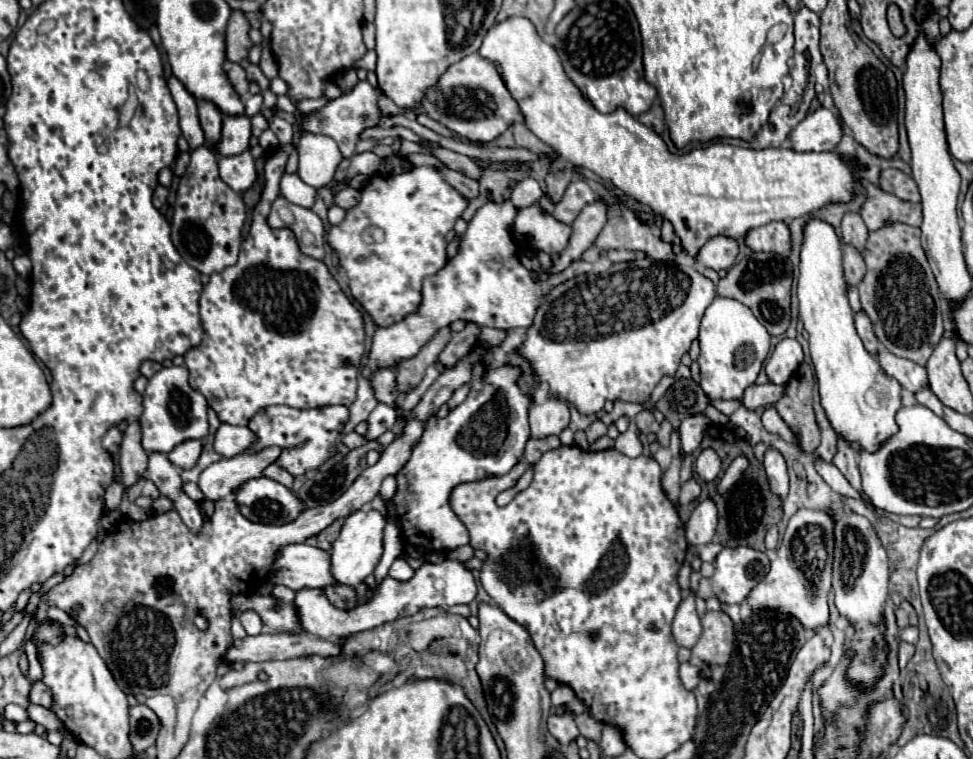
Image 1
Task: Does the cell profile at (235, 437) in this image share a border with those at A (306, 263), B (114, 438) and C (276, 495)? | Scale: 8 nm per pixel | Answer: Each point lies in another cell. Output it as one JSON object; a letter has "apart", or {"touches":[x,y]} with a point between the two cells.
{"A":{"touches":[234,424]},"B":"apart","C":"apart"}

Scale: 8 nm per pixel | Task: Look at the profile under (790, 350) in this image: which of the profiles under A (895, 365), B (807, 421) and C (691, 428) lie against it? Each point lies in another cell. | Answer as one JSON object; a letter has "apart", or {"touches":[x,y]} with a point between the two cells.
{"A":"apart","B":{"touches":[794,372]},"C":"apart"}

